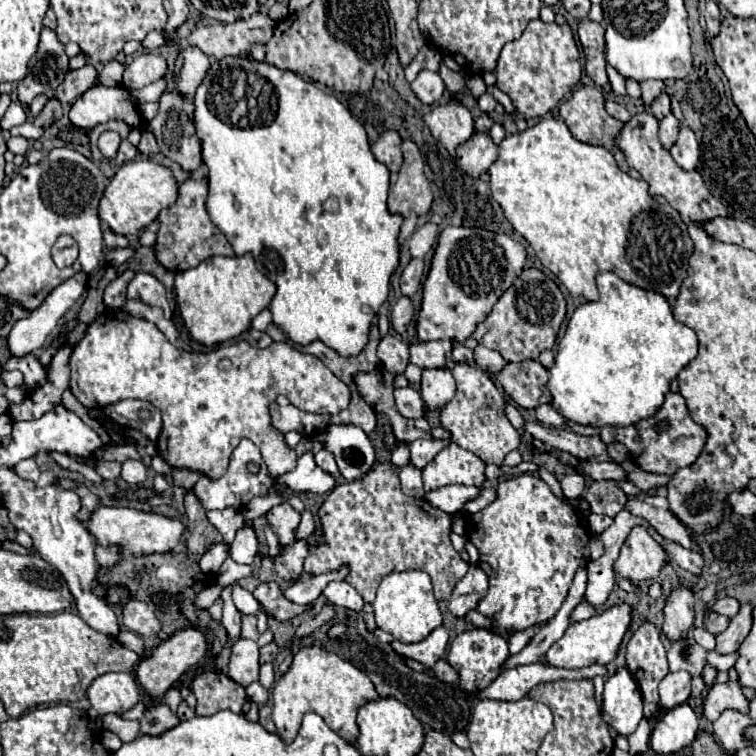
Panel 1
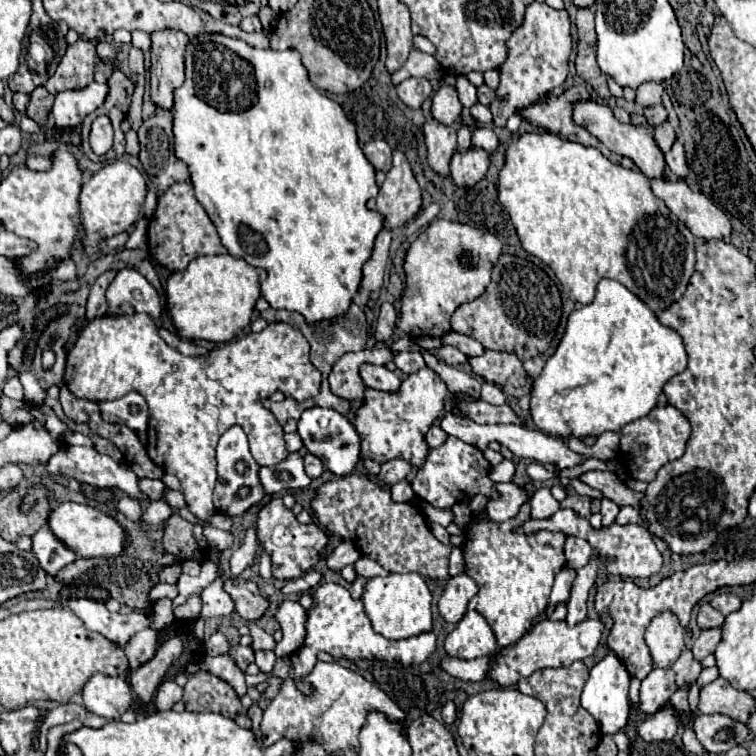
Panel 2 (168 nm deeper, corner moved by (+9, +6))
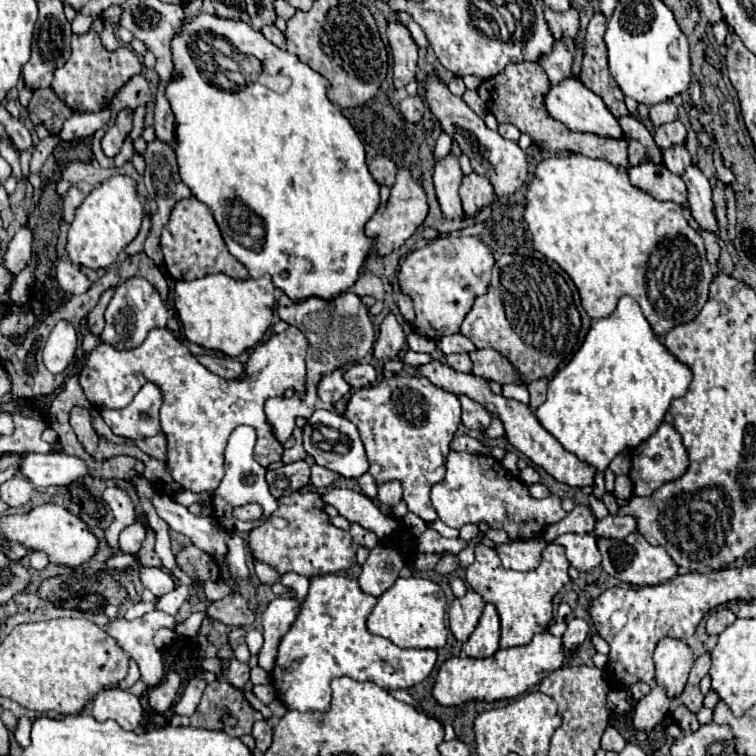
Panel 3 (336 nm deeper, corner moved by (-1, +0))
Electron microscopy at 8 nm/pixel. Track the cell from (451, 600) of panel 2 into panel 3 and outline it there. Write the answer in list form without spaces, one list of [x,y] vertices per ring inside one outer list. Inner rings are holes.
[[[468,590],[464,598],[456,598],[448,610],[448,622],[454,638],[466,642],[474,628],[478,626],[480,614],[484,610],[484,600],[474,590]]]

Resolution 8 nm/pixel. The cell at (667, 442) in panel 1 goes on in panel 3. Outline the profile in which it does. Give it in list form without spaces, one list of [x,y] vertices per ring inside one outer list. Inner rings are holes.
[[[666,422],[634,450],[634,458],[636,460],[630,470],[630,480],[634,482],[634,492],[632,492],[634,496],[650,496],[662,484],[680,478],[688,468],[688,454],[682,444],[682,436],[676,432],[672,424]]]

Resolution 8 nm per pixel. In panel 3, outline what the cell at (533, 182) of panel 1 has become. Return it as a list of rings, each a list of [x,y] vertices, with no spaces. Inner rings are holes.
[[[560,154],[560,156],[554,156],[554,158],[550,158],[550,160],[540,162],[540,164],[536,166],[534,178],[532,178],[530,186],[528,186],[528,206],[526,206],[526,210],[524,210],[524,220],[528,222],[528,230],[532,232],[534,248],[536,248],[538,252],[542,252],[544,256],[548,256],[550,260],[558,262],[560,268],[574,280],[574,284],[576,284],[576,288],[578,288],[578,292],[580,292],[582,308],[588,312],[590,318],[596,318],[596,320],[598,320],[598,318],[610,316],[622,296],[632,296],[632,298],[640,304],[640,308],[642,308],[646,320],[648,320],[650,326],[652,326],[652,332],[654,332],[658,338],[662,338],[662,336],[666,336],[674,326],[692,322],[692,320],[698,316],[698,312],[702,310],[702,306],[706,304],[706,300],[708,300],[708,288],[710,288],[710,282],[712,282],[714,274],[712,274],[710,264],[706,262],[704,240],[702,240],[702,236],[688,224],[688,220],[686,220],[684,214],[682,214],[682,208],[680,208],[678,204],[674,204],[674,202],[662,202],[662,200],[654,200],[652,196],[646,196],[646,192],[642,192],[640,188],[634,188],[634,186],[626,180],[626,174],[624,174],[620,168],[612,166],[612,164],[606,162],[606,160],[592,160],[592,158],[582,156],[582,154]]]

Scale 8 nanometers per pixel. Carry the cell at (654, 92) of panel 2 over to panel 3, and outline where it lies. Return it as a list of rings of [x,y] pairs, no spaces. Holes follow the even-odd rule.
[[[670,100],[650,108],[650,120],[652,120],[654,128],[660,128],[660,126],[664,126],[668,122],[674,122],[676,118],[678,118],[678,108]]]

